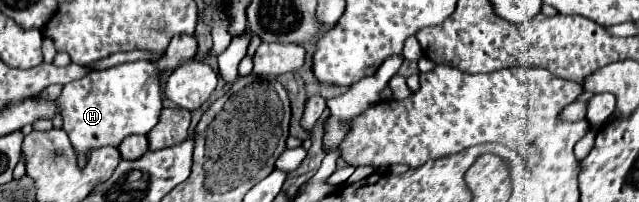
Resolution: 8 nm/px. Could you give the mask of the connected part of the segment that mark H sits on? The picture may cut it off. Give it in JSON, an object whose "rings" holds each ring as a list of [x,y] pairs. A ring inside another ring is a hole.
{"rings":[[[135,61],[115,65],[105,71],[91,71],[87,73],[87,77],[71,81],[63,87],[59,105],[63,129],[67,131],[69,141],[75,147],[77,165],[83,167],[87,165],[87,157],[93,149],[105,145],[119,147],[125,137],[147,135],[159,123],[163,109],[161,71],[153,69],[151,61]]]}

